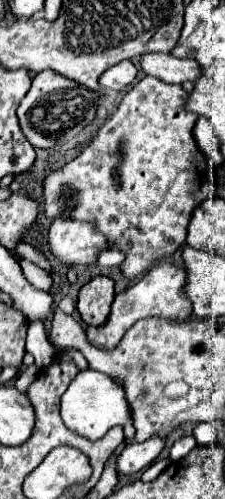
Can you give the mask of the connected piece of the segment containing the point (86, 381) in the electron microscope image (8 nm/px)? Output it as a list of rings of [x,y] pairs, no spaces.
[[[82,370],[76,380],[68,386],[68,390],[62,396],[62,420],[64,424],[74,430],[76,434],[96,440],[102,438],[112,426],[122,426],[125,440],[113,452],[110,458],[118,453],[121,453],[125,448],[127,439],[132,439],[136,433],[132,426],[132,412],[130,412],[130,404],[126,400],[124,388],[120,388],[110,376],[100,374],[96,370]]]

